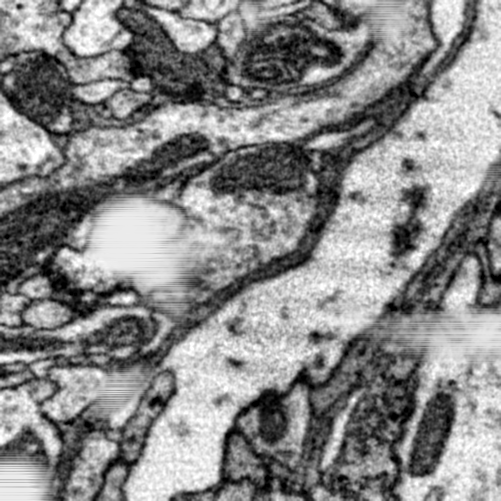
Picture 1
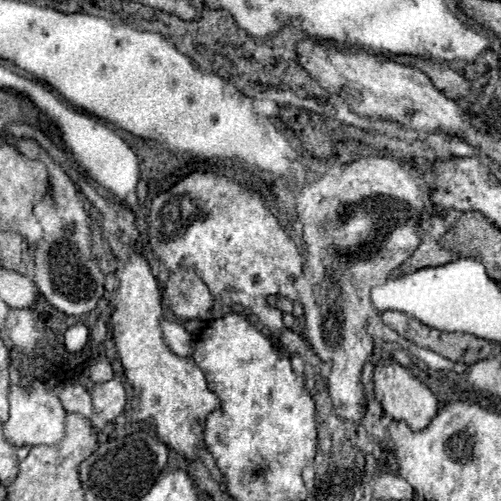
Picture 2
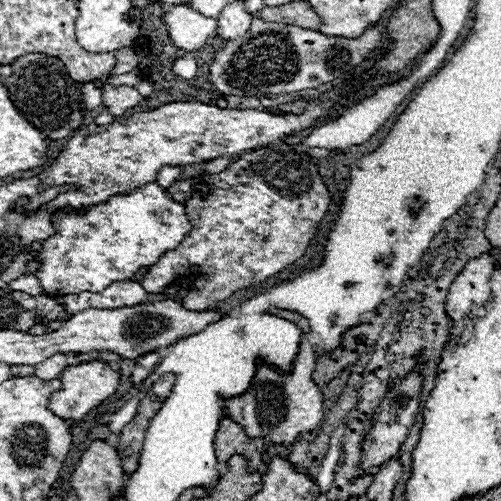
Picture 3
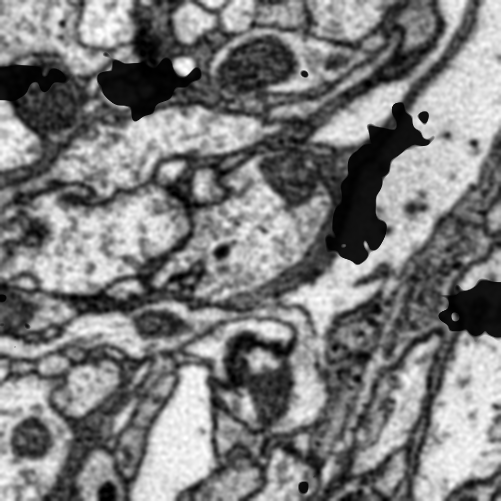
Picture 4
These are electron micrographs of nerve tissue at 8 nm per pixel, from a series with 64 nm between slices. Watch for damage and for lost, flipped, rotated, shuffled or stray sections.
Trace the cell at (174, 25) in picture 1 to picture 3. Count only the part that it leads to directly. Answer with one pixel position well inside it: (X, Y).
(189, 32)

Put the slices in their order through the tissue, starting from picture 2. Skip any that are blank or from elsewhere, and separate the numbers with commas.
2, 4, 3, 1

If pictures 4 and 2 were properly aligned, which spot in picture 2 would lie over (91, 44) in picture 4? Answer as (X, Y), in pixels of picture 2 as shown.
(64, 433)

